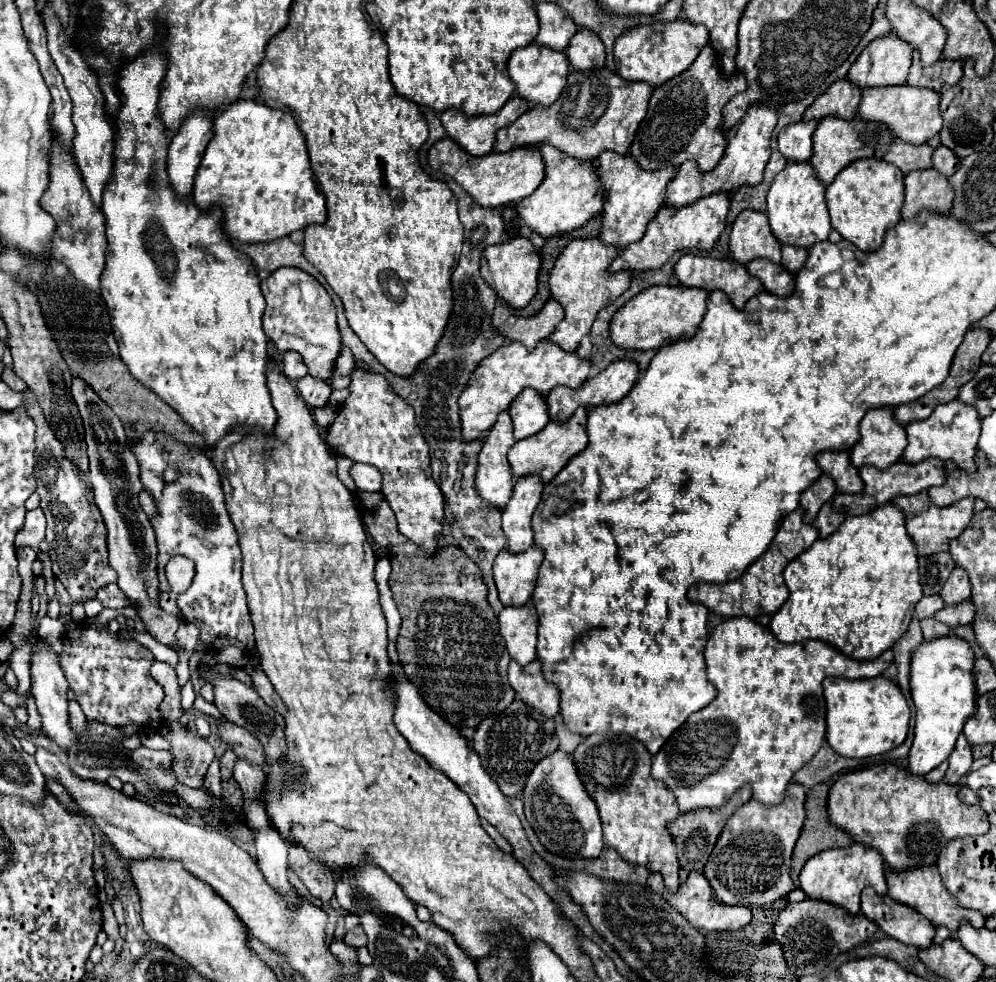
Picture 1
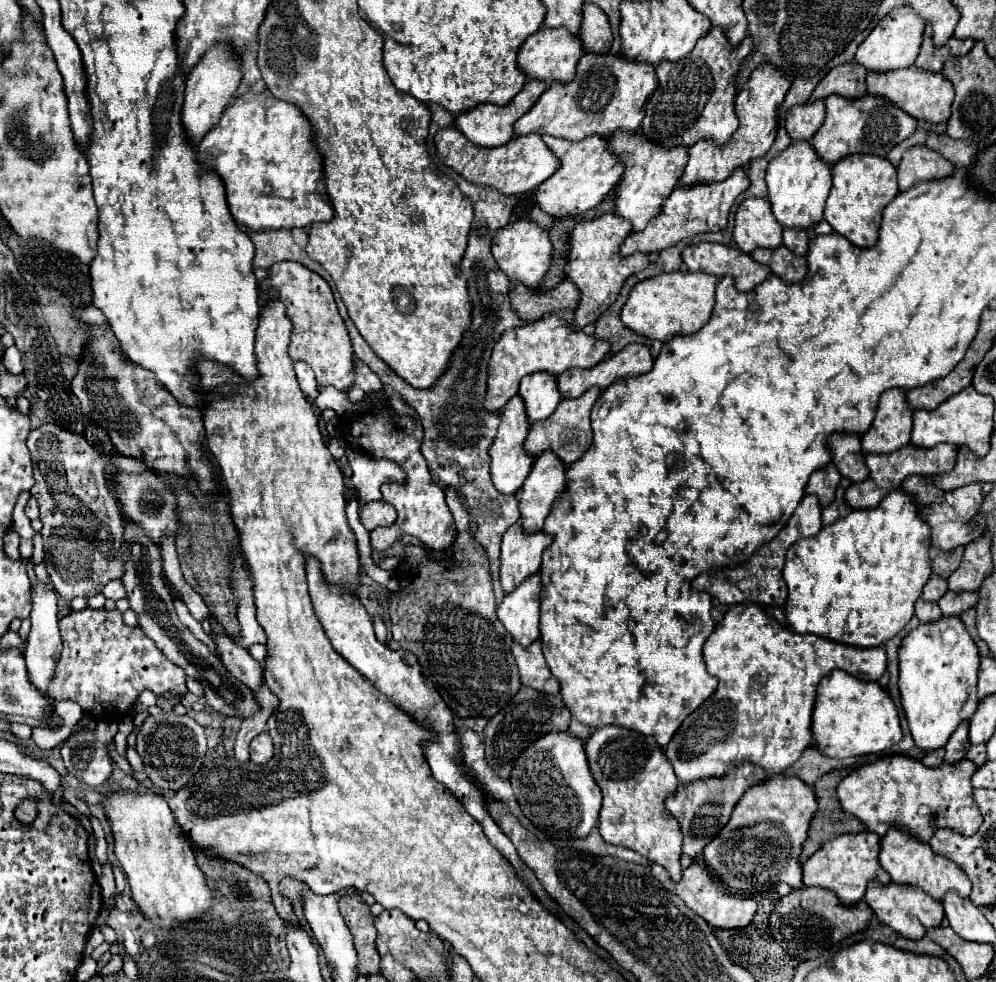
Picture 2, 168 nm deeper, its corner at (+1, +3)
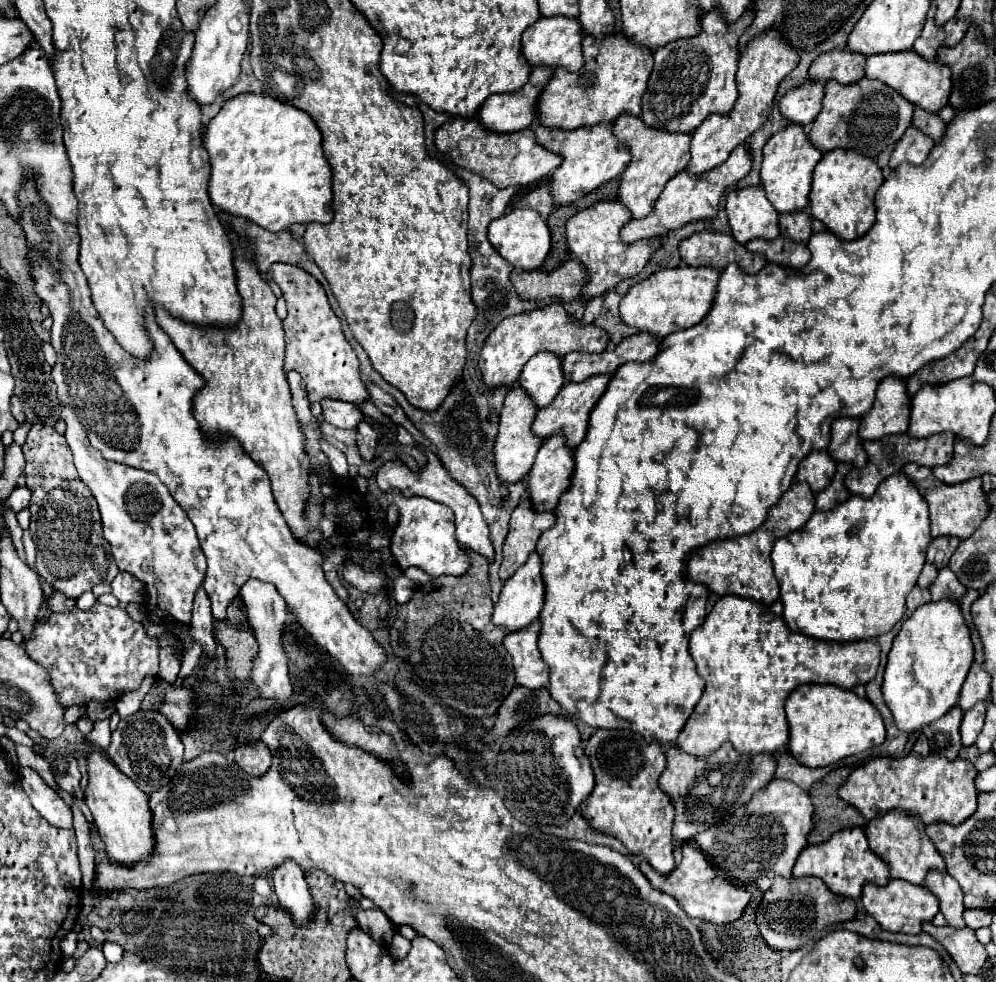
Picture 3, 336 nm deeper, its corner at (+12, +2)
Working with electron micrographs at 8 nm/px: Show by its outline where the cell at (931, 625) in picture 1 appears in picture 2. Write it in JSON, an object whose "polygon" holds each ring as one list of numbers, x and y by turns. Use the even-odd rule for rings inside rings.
{"polygon":[[917,600,915,602,915,616,921,620,921,624,931,624,931,622,937,622,943,614,935,602]]}

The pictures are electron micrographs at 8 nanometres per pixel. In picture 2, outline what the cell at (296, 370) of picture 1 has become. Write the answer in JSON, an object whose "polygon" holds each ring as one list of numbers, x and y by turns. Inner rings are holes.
{"polygon":[[295,360,293,368,295,368,295,374,297,374,297,380,299,380,299,386,301,386,301,390,305,392,305,396,311,398,311,400,315,400,317,382,315,382,315,374,313,374,313,370,307,366,307,362,301,362,301,360]]}

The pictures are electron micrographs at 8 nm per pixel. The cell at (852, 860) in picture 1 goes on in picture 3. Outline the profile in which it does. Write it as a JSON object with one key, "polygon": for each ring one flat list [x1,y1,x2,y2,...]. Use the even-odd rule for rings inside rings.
{"polygon":[[852,827,838,831,822,845,808,845,796,859,794,877,818,877,822,879,834,893,858,899,862,895,864,883,878,883,886,885,890,881,888,865,868,847,864,829]]}

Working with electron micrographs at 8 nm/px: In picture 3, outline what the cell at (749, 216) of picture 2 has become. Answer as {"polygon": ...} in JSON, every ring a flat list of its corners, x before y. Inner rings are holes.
{"polygon":[[764,187,736,189,726,197,726,213,732,235,738,243,746,245,750,239,778,237,778,217,764,195]]}

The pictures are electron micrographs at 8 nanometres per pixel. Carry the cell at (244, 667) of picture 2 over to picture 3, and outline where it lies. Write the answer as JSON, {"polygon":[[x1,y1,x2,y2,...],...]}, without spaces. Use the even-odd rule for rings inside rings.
{"polygon":[[198,587,196,597,194,597,194,609,192,609,192,623,190,623,190,633,196,643,202,645,202,649,214,659,214,637,212,637,212,625,214,617,210,611,210,599,202,587]]}

